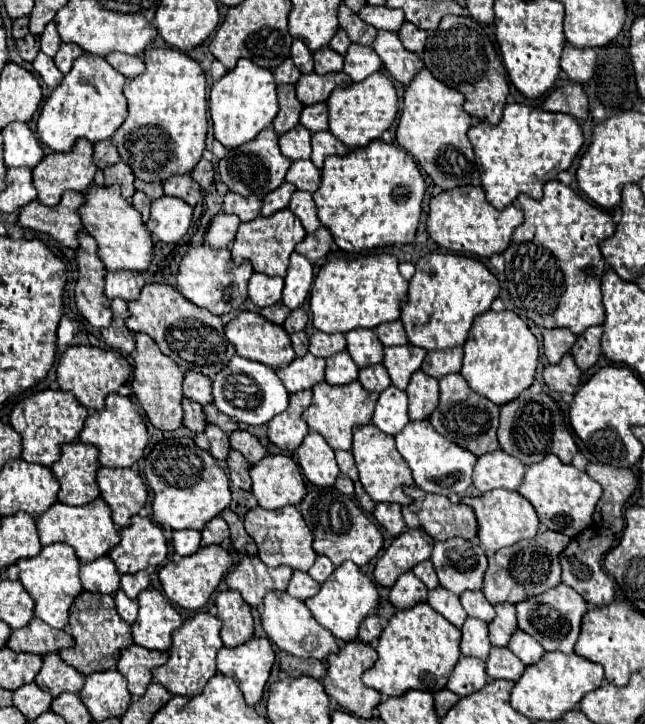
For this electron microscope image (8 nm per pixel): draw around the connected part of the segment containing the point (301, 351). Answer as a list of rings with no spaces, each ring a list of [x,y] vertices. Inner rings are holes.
[[[306,331],[294,333],[290,337],[292,337],[292,345],[294,345],[294,351],[296,351],[296,357],[306,355],[308,353],[308,335],[306,335]]]

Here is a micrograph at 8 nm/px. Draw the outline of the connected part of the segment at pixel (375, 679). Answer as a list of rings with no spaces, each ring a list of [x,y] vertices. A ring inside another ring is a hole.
[[[418,603],[410,609],[396,611],[376,645],[378,661],[362,675],[368,687],[374,687],[386,697],[402,695],[408,689],[436,693],[446,687],[450,671],[460,659],[460,629],[448,623],[428,603]]]

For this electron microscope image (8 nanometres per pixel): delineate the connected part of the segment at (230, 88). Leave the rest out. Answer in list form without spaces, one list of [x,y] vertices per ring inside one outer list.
[[[240,59],[234,69],[214,81],[210,89],[210,115],[214,137],[228,149],[252,141],[264,127],[272,123],[278,113],[276,83],[268,69],[254,65],[248,59]]]

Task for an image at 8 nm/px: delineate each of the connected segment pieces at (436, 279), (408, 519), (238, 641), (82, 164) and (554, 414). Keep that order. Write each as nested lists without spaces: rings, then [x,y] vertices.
[[[430,253],[416,263],[416,273],[408,283],[406,301],[400,307],[400,319],[408,341],[426,351],[462,347],[476,315],[490,309],[498,297],[498,279],[474,257],[456,253]]]
[[[412,487],[412,503],[402,507],[404,523],[408,527],[422,527],[436,541],[450,537],[476,537],[476,517],[472,507],[462,503],[450,503],[448,497],[426,493],[420,487]]]
[[[232,589],[220,591],[216,597],[216,609],[218,609],[218,619],[222,621],[220,637],[224,641],[224,647],[242,645],[252,637],[254,633],[252,609],[238,595],[238,591]]]
[[[78,139],[78,143],[70,151],[46,155],[42,159],[42,163],[38,163],[38,167],[32,169],[32,181],[34,181],[34,187],[38,191],[38,199],[44,205],[56,205],[60,201],[62,193],[68,189],[84,193],[86,187],[92,183],[96,169],[98,167],[92,163],[92,143],[86,139]]]
[[[528,389],[522,395],[518,395],[518,399],[512,399],[510,403],[500,407],[498,441],[500,441],[500,447],[508,455],[520,459],[524,465],[538,463],[548,453],[558,455],[558,459],[562,463],[570,463],[578,451],[574,437],[564,423],[564,415],[562,415],[558,403],[546,393],[532,393]]]

